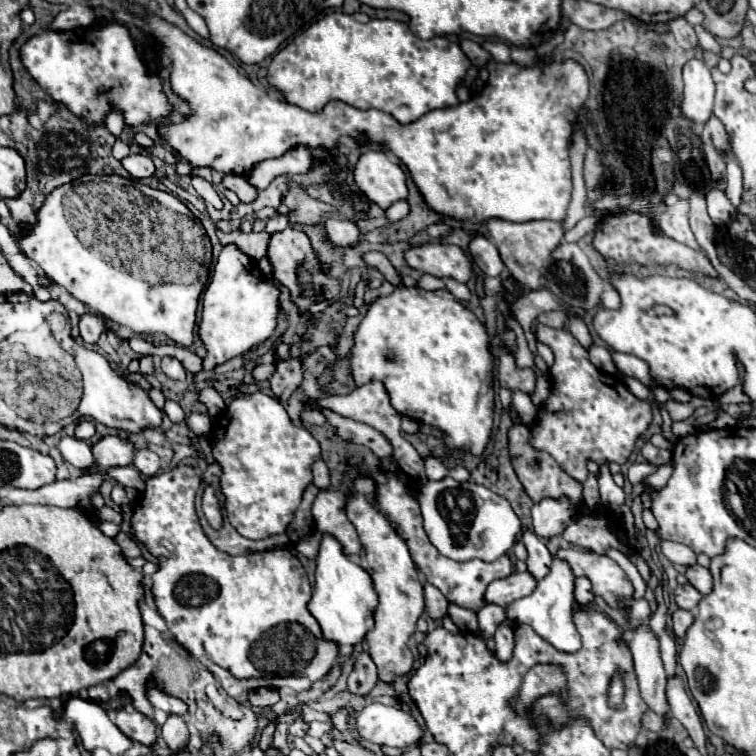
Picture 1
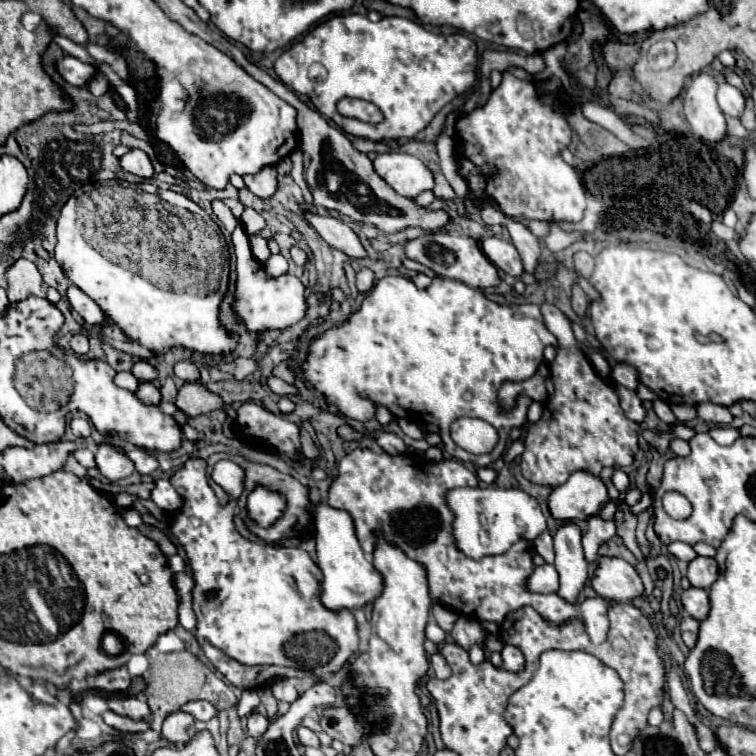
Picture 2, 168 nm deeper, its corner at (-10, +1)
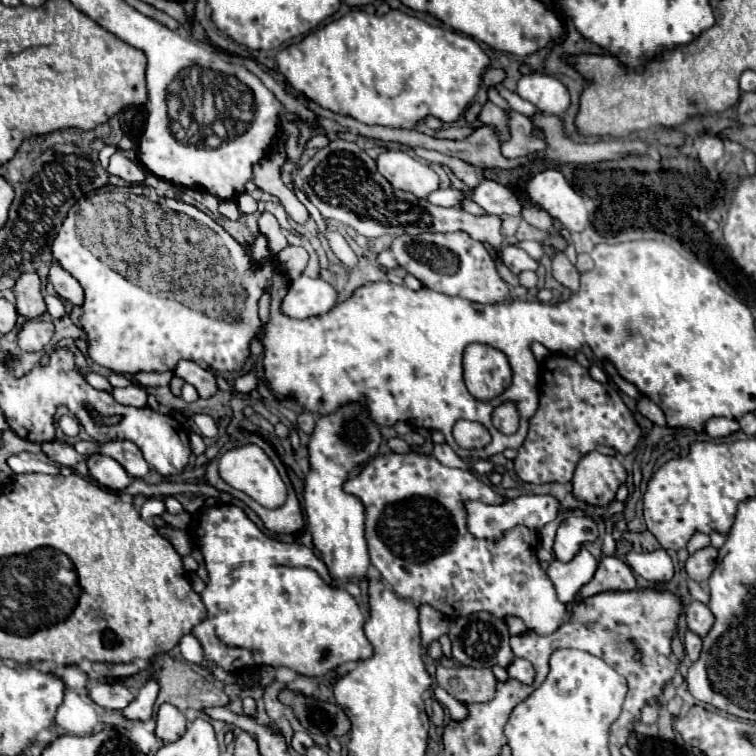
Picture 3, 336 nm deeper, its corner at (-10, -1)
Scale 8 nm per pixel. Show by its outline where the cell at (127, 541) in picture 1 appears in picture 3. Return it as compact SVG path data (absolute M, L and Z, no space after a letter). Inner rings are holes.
M167 528L167 538L169 542L175 546L175 550L181 556L189 556L191 554L191 544L189 544L189 536L183 530L175 530L175 528Z

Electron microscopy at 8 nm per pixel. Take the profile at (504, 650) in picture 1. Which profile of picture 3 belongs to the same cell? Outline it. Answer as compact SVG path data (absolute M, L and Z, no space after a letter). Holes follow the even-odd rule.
M515 658L513 664L507 668L509 676L519 680L521 684L531 684L535 680L535 668L531 666L529 660L523 660L523 658Z

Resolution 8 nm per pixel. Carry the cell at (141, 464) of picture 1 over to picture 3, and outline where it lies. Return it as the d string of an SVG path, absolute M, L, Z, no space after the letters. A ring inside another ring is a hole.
M91 440L91 442L77 442L73 446L83 456L105 454L105 456L115 458L125 468L125 472L133 478L143 478L149 472L149 464L145 462L141 450L129 440L111 440L111 442L105 442L105 444Z

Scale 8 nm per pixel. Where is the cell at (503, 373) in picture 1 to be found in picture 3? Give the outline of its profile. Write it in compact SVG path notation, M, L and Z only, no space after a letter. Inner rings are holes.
M501 404L499 408L495 408L493 412L493 426L503 432L503 434L515 434L517 432L517 424L519 424L519 416L515 406L509 404Z

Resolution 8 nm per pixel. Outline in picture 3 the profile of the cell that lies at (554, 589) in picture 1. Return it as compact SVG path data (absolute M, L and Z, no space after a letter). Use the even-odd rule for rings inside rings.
M587 516L567 518L557 528L553 552L559 560L569 562L579 552L583 542L593 542L595 538L597 538L597 524L591 518Z

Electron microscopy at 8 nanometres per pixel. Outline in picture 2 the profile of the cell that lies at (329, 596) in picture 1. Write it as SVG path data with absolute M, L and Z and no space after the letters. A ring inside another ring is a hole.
M327 504L315 510L315 540L317 540L317 564L323 572L323 592L321 602L331 612L367 608L383 592L383 576L365 558L359 540L355 536L353 518L345 510L335 510Z

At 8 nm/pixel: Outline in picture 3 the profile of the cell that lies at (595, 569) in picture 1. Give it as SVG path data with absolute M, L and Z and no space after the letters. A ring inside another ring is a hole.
M605 556L605 558L601 558L593 580L587 582L579 590L579 594L581 594L581 598L589 598L589 596L605 592L605 590L633 590L635 586L637 584L635 584L635 576L633 576L631 568L615 556Z

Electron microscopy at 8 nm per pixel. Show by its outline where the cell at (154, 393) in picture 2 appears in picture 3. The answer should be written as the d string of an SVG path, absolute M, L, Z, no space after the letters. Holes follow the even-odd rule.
M131 384L127 388L113 388L111 396L119 404L123 404L123 406L137 406L137 408L141 408L141 406L147 404L147 392L145 392L145 388L137 386L137 384Z

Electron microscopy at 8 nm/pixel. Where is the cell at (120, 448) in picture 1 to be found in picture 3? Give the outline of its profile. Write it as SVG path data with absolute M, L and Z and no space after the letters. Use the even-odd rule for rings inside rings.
M93 454L87 460L87 468L89 468L89 474L97 480L97 484L101 484L109 490L119 492L131 484L131 476L125 472L125 468L109 456Z

